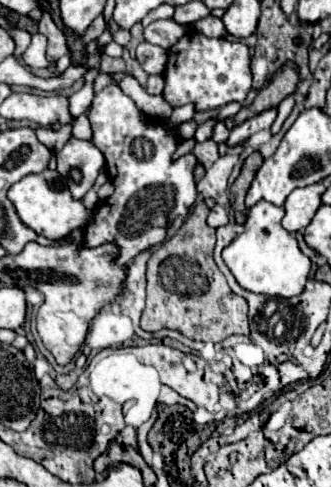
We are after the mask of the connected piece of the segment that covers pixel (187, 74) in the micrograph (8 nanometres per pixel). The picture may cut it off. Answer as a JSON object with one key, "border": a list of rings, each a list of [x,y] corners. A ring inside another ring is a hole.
{"border":[[[187,31],[169,49],[163,97],[173,107],[195,103],[197,111],[223,107],[229,101],[243,101],[251,89],[249,63],[251,57],[245,43],[229,39],[207,39],[199,31]]]}

